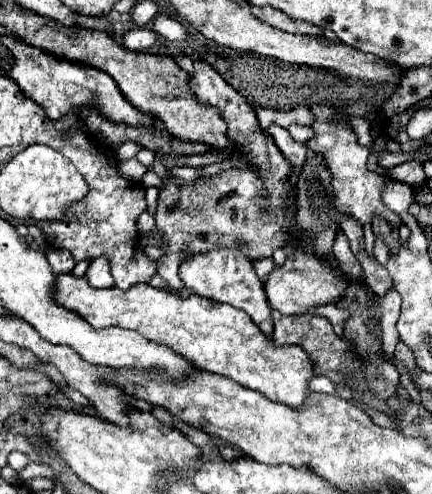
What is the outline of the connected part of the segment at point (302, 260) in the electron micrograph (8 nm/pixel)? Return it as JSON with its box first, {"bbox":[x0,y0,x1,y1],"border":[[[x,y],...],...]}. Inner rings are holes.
{"bbox":[265,249,349,315],"border":[[[297,249],[295,253],[289,253],[287,261],[281,267],[275,267],[269,279],[265,281],[265,293],[267,301],[273,309],[277,309],[283,315],[307,315],[309,311],[317,309],[319,305],[335,305],[343,291],[347,289],[349,281],[343,279],[329,263],[321,263],[319,259],[303,253]]]}

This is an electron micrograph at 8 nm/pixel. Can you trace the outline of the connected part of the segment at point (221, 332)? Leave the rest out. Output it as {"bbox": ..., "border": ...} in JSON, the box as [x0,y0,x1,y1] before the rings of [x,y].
{"bbox":[55,273,315,409],"border":[[[71,273],[57,275],[55,299],[63,307],[83,315],[83,319],[87,319],[95,329],[115,325],[133,329],[149,341],[171,347],[199,369],[229,377],[291,409],[301,409],[311,393],[309,381],[315,377],[315,363],[311,363],[309,355],[295,345],[275,345],[245,311],[231,305],[219,305],[199,295],[181,297],[147,283],[137,283],[127,291],[117,287],[93,289],[87,285],[85,277],[73,277]]]}

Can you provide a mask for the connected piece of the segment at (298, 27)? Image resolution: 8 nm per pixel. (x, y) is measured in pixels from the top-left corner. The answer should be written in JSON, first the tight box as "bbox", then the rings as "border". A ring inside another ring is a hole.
{"bbox":[251,5,323,35],"border":[[[251,5],[251,13],[269,23],[271,27],[275,29],[281,29],[281,31],[287,31],[287,33],[303,33],[303,35],[323,35],[323,31],[313,31],[313,25],[305,23],[305,21],[295,21],[295,19],[289,19],[287,15],[283,15],[281,11],[273,9],[273,7],[255,7]]]}

